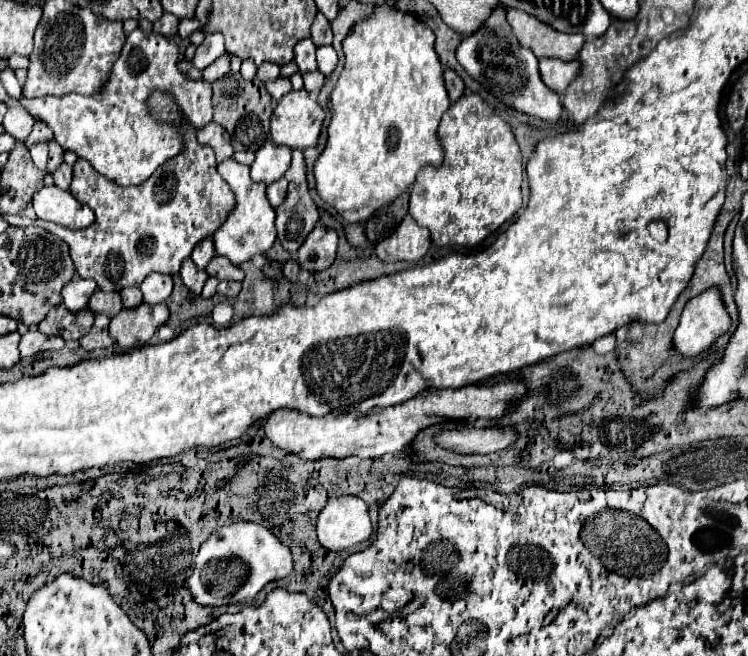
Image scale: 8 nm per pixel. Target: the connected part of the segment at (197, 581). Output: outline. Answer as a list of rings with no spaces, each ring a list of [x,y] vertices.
[[[235,521],[209,535],[201,545],[187,589],[195,603],[219,607],[253,599],[269,581],[283,579],[293,571],[291,551],[269,529],[251,521]]]

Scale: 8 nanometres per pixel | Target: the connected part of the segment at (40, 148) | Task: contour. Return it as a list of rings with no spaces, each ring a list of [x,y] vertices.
[[[45,143],[45,145],[33,145],[33,147],[31,147],[33,161],[35,161],[35,163],[37,163],[37,167],[41,167],[43,171],[47,169],[47,167],[45,167],[45,165],[47,165],[47,153],[49,153],[47,143]]]

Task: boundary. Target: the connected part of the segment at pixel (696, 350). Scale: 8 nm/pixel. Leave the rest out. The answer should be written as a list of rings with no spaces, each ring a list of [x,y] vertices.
[[[707,289],[693,297],[681,315],[681,323],[675,331],[675,349],[685,357],[697,357],[707,351],[719,335],[729,329],[731,321],[723,307],[717,289]]]

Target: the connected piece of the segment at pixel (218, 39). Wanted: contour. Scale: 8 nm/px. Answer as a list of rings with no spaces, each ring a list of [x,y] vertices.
[[[213,33],[207,35],[203,43],[197,47],[197,55],[193,57],[193,65],[197,69],[205,69],[207,65],[211,65],[215,59],[225,53],[224,37],[221,33]]]

